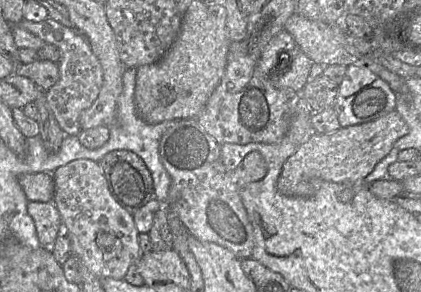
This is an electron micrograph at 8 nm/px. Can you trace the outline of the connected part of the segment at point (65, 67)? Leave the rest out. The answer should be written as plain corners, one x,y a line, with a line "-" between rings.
53,19
41,22
21,20
17,26
38,36
47,44
56,46
60,51
58,62
59,80
45,92
47,103
65,135
78,136
82,131
80,114
92,106
103,84
103,70
93,54
88,40
71,27
65,27

